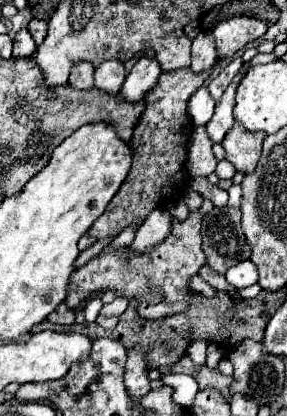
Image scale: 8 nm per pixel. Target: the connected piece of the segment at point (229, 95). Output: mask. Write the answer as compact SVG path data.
M244 63L244 67L242 67L242 71L238 71L238 75L232 79L232 83L228 85L228 89L224 91L224 95L220 97L220 101L216 103L216 113L214 113L214 117L208 121L208 125L206 125L206 133L208 133L208 137L214 143L221 143L224 139L224 135L226 135L226 131L232 127L232 121L234 121L234 115L232 115L232 109L234 109L235 105L235 94L236 87L238 87L238 83L242 81L242 77L246 75L246 71L248 71L248 63Z

